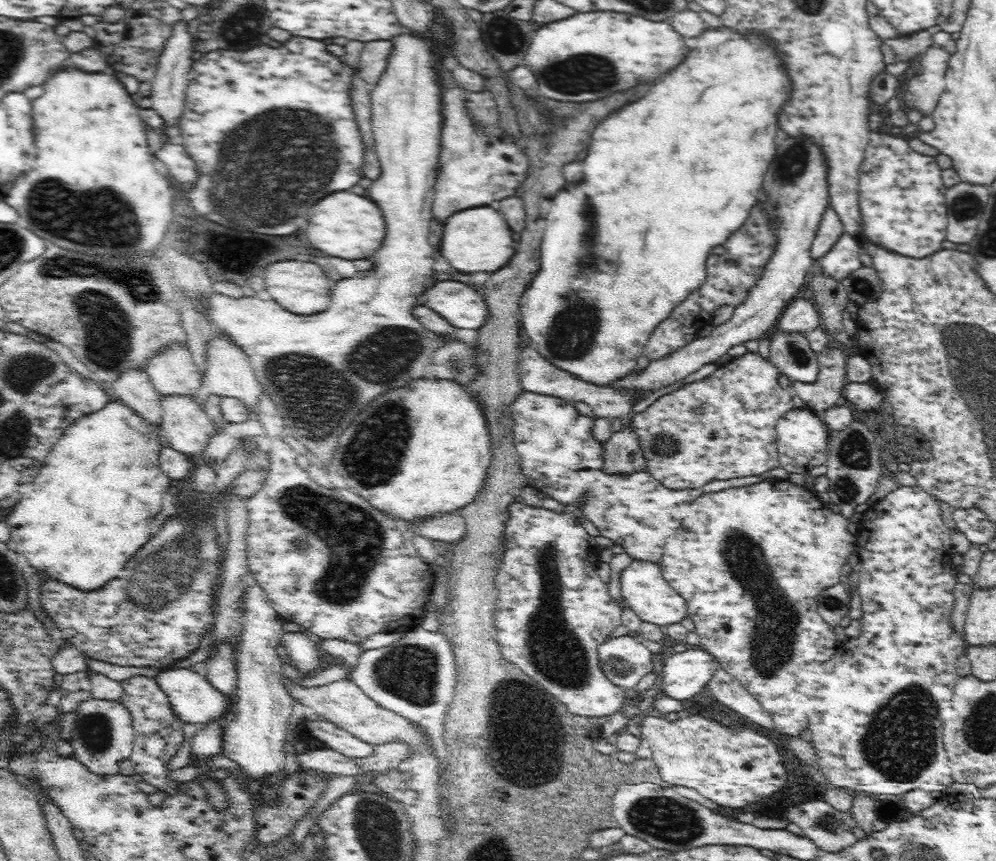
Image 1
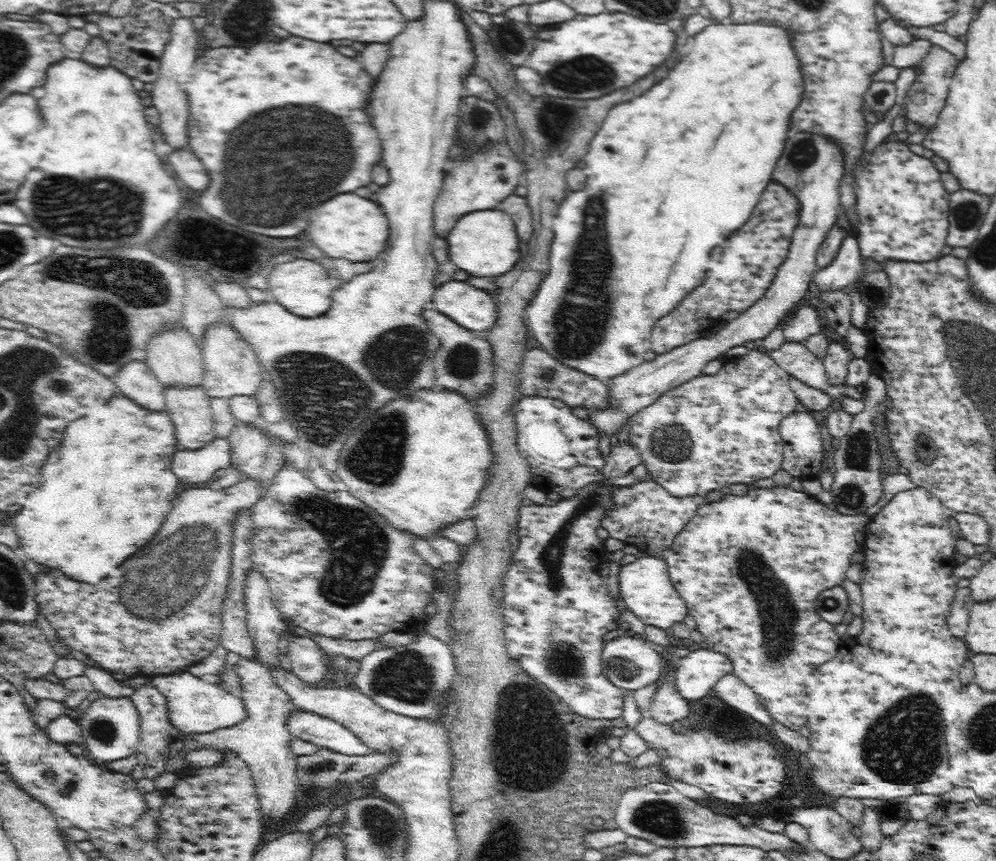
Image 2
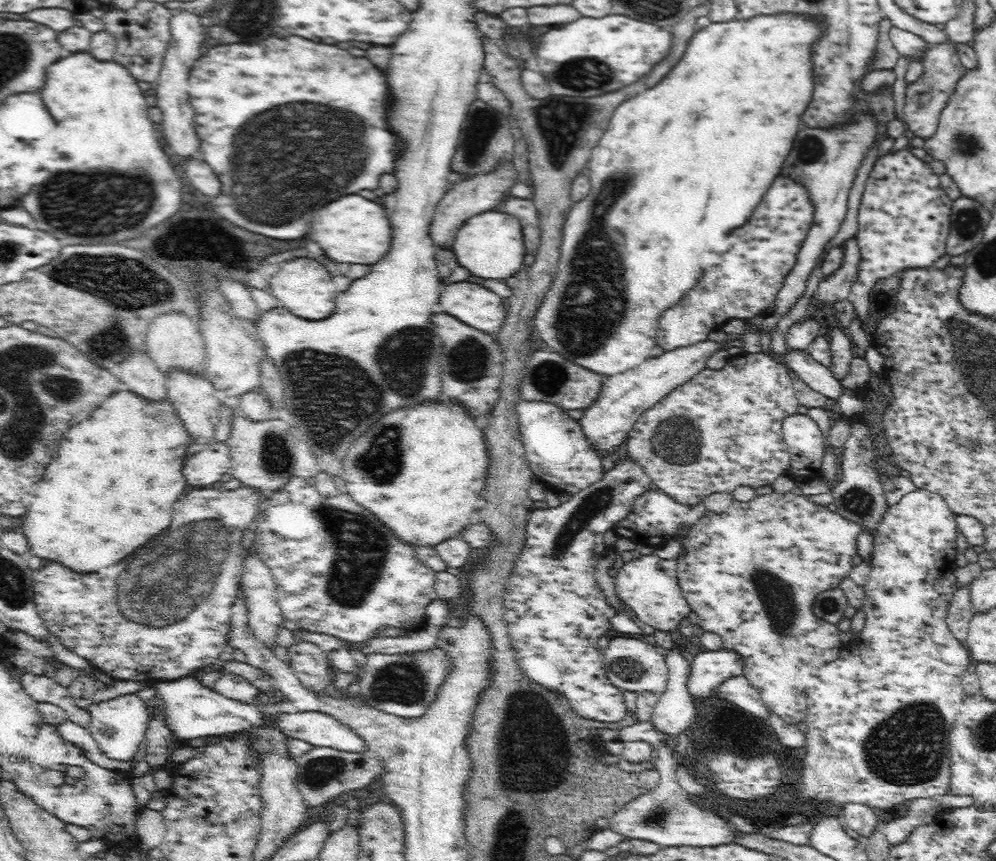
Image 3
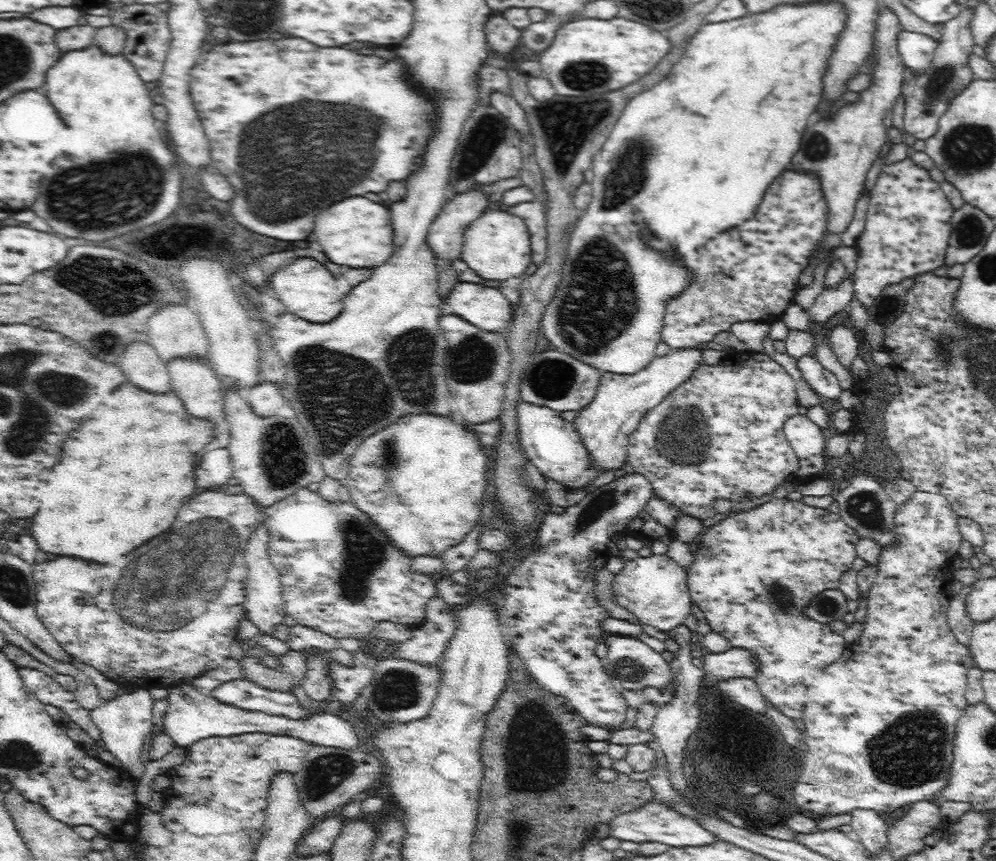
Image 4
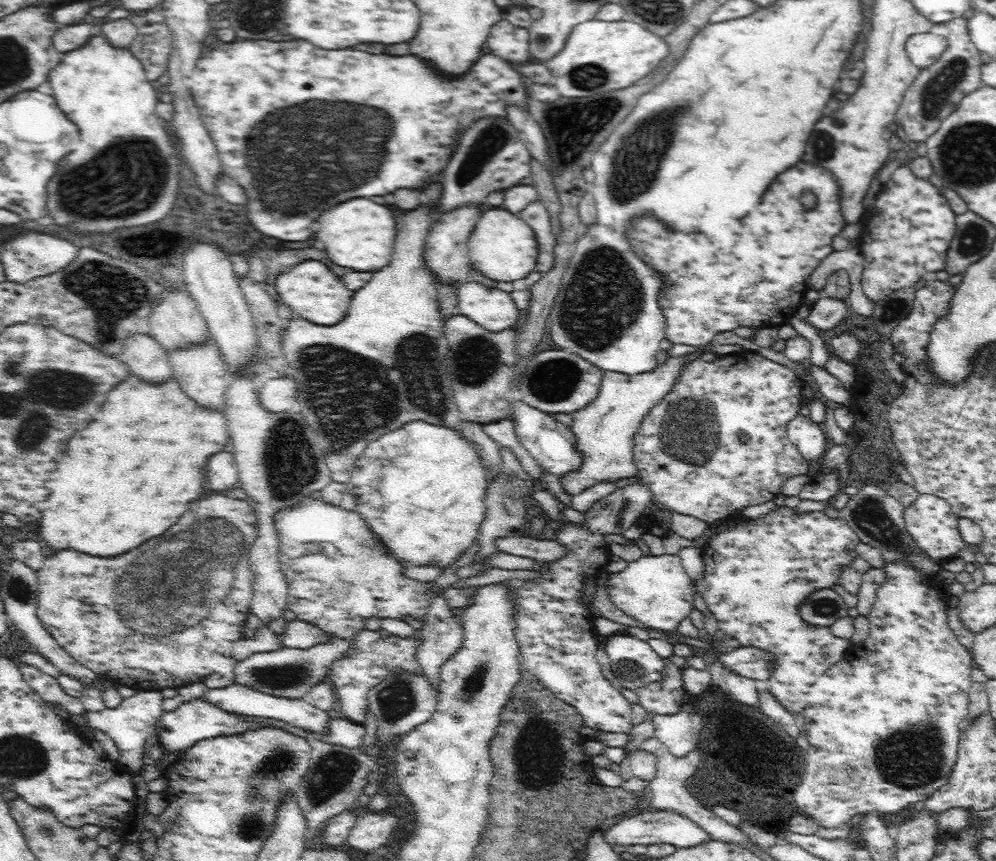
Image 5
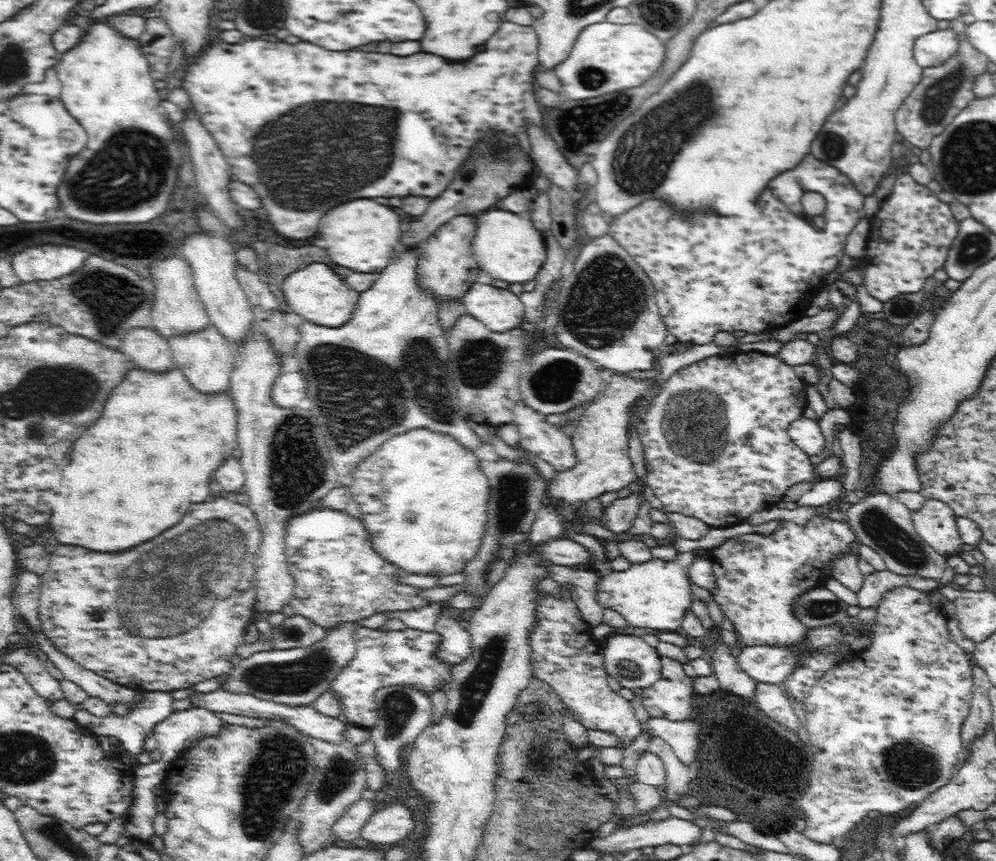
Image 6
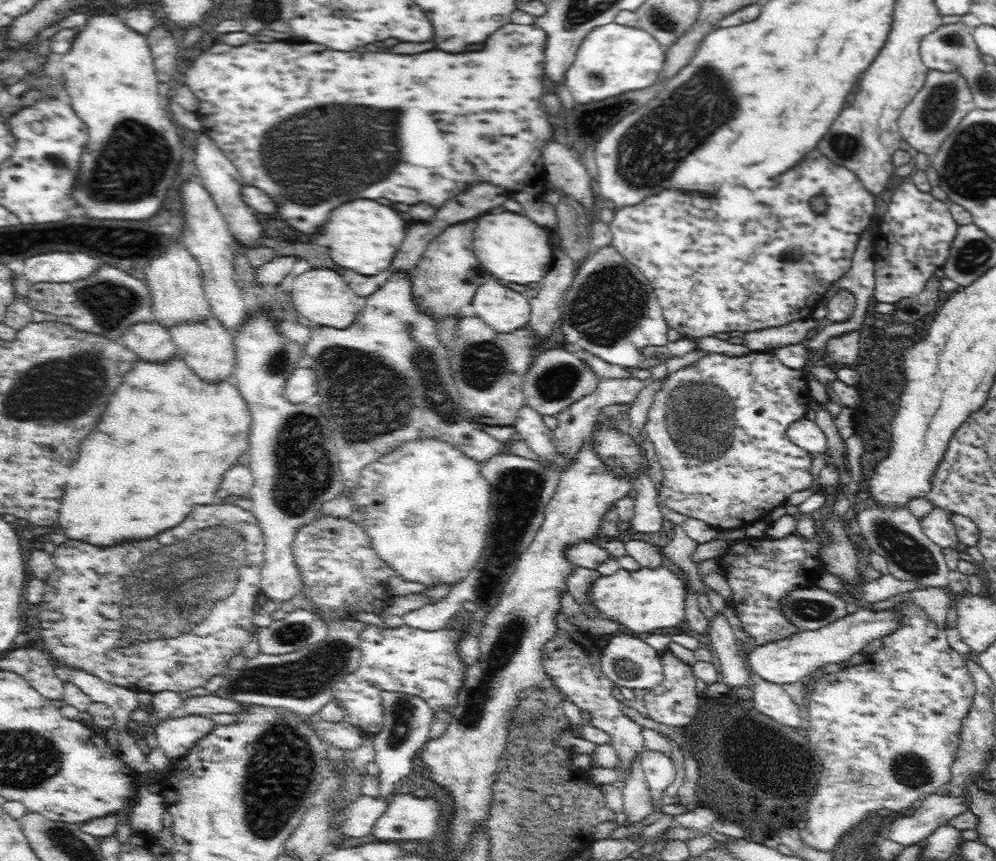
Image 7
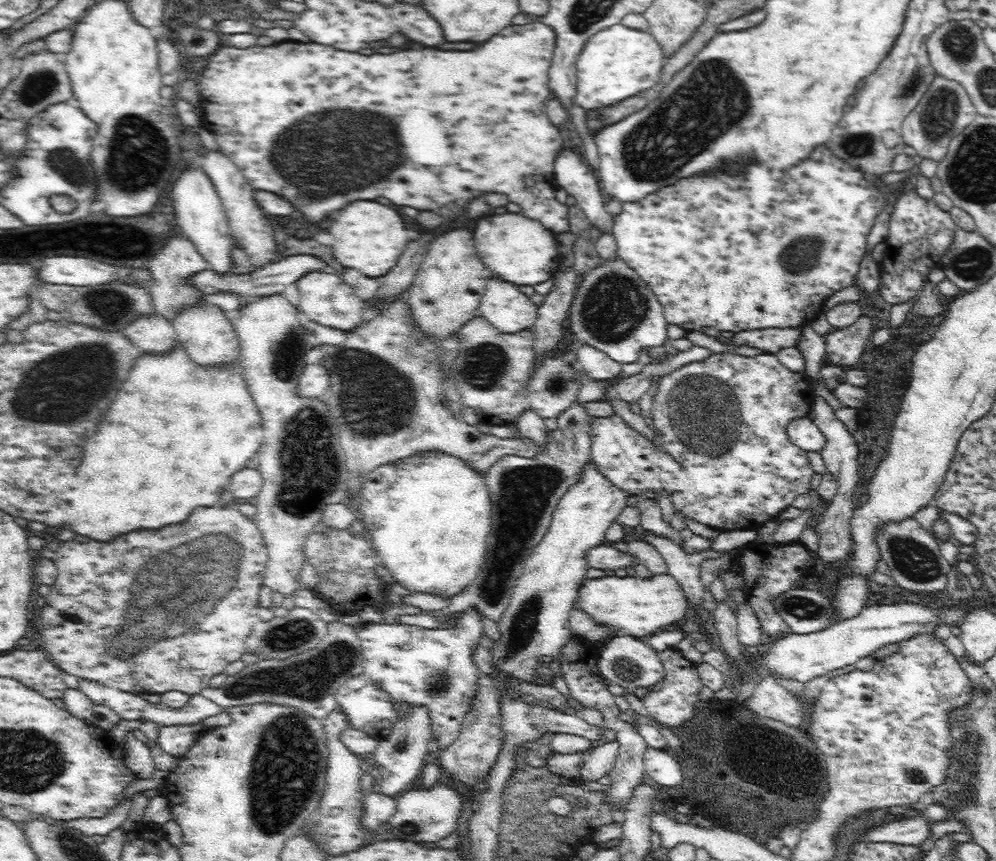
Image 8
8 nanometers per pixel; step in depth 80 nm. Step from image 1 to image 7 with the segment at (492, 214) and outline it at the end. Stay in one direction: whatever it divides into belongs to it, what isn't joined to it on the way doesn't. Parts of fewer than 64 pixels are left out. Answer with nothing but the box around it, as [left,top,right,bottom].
[473,211,556,285]

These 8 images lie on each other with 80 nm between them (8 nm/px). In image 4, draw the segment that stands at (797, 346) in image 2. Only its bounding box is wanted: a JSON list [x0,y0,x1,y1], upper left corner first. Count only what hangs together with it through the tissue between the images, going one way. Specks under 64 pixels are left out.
[797,356,844,399]

